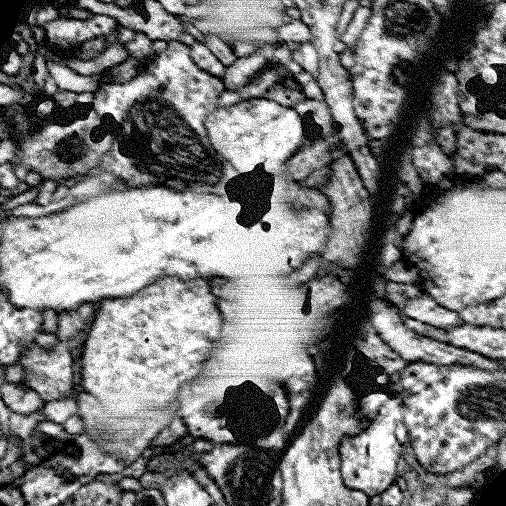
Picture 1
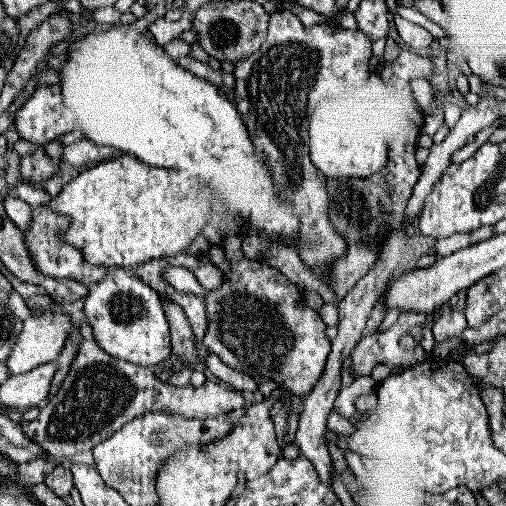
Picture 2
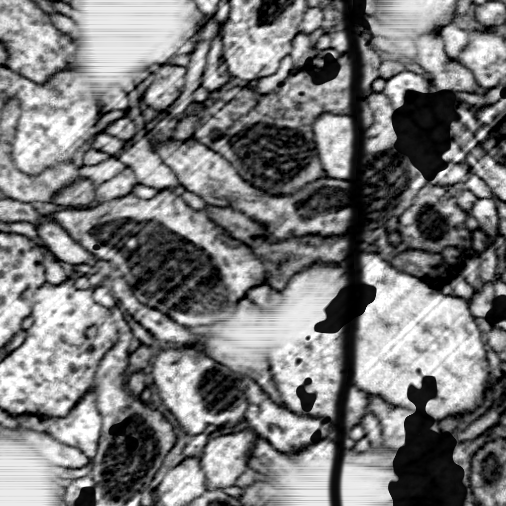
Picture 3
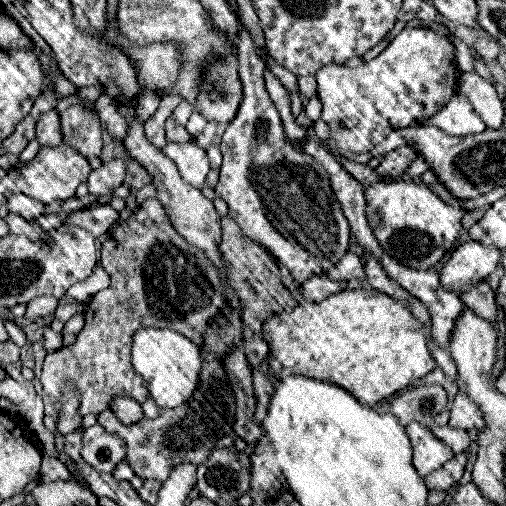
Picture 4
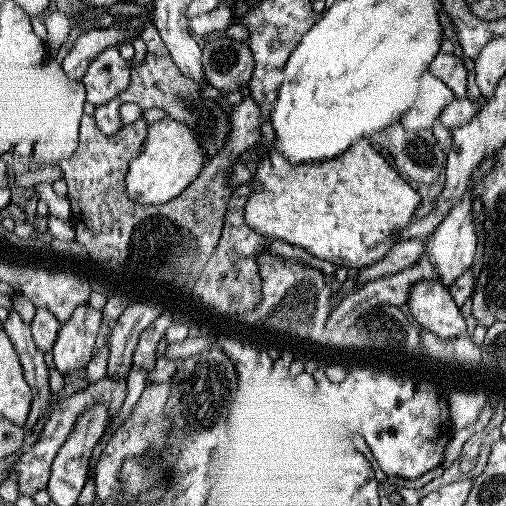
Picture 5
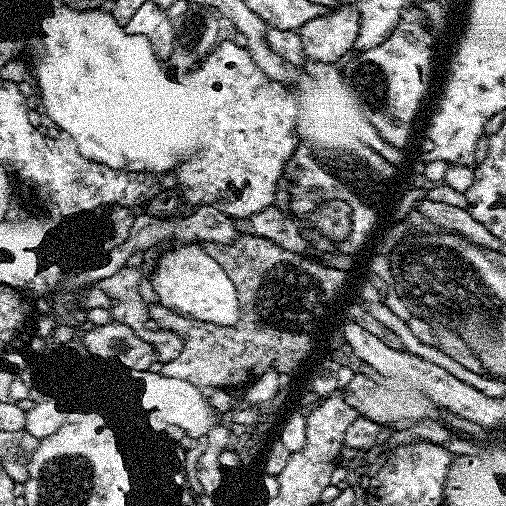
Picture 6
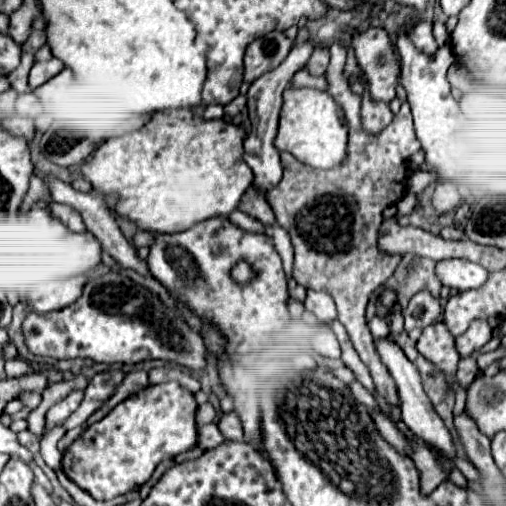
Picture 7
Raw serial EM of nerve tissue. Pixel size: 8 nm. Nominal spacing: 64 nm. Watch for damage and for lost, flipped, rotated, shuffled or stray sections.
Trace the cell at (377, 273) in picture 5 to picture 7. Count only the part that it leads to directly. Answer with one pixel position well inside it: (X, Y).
(69, 218)

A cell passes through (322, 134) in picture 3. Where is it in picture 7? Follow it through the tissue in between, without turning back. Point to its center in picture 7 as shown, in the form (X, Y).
(311, 127)

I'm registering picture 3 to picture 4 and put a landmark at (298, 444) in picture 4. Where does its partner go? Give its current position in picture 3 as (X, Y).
(385, 291)

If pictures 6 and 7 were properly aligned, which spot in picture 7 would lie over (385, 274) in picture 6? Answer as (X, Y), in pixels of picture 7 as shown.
(316, 373)

